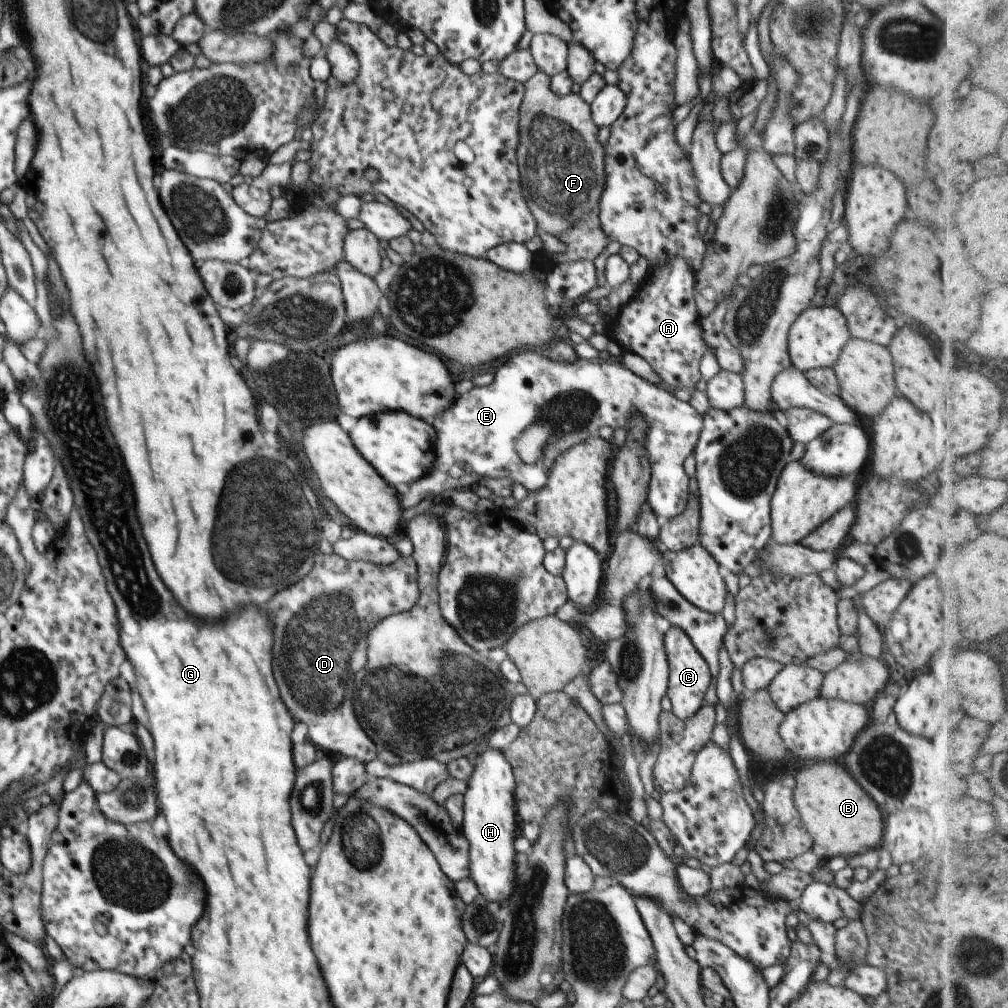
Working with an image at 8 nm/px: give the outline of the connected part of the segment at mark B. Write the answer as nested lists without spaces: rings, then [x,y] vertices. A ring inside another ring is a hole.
[[[816,761],[814,766],[800,770],[795,778],[795,806],[801,816],[803,826],[808,830],[814,845],[826,850],[826,860],[841,856],[847,859],[862,855],[870,849],[879,849],[884,830],[884,817],[868,794],[854,781],[842,765],[836,762]]]

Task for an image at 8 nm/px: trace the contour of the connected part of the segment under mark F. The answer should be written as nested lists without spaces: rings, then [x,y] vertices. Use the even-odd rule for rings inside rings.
[[[536,72],[523,83],[524,100],[518,108],[518,149],[516,164],[520,172],[522,196],[534,216],[537,230],[556,238],[566,234],[568,228],[578,224],[582,216],[599,212],[600,196],[605,186],[605,147],[598,141],[599,127],[593,122],[590,105],[579,94],[569,93],[556,96],[550,88],[550,77]]]

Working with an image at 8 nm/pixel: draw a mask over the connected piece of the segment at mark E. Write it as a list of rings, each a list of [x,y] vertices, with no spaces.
[[[532,348],[510,356],[494,374],[491,384],[474,387],[470,392],[454,398],[454,403],[448,410],[434,416],[434,464],[430,464],[430,470],[422,478],[401,489],[398,494],[400,508],[406,510],[417,506],[425,498],[432,498],[431,493],[475,488],[480,478],[510,478],[514,483],[522,484],[529,492],[539,490],[546,484],[550,464],[554,464],[560,452],[584,442],[588,436],[599,436],[598,430],[602,426],[612,429],[630,428],[636,414],[642,416],[648,424],[646,441],[643,442],[650,464],[650,485],[646,502],[660,525],[664,524],[686,511],[690,479],[684,472],[684,462],[696,447],[704,426],[703,415],[689,402],[678,400],[668,389],[639,378],[618,362],[612,364],[579,357],[574,362],[555,362],[542,356],[539,351],[534,352]]]

